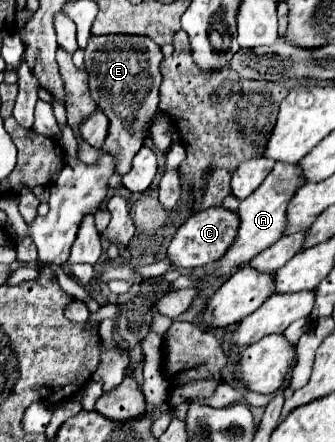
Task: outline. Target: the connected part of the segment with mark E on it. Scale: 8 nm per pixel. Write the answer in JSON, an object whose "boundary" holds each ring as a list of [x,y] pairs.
{"boundary":[[[106,34],[90,36],[86,46],[84,66],[90,74],[90,92],[98,102],[102,112],[110,118],[108,138],[100,150],[78,142],[78,158],[82,162],[96,162],[100,154],[116,154],[116,172],[122,176],[132,170],[132,158],[146,142],[144,126],[148,126],[154,112],[158,112],[158,88],[162,82],[160,74],[162,52],[146,36],[124,36],[124,34]]]}

